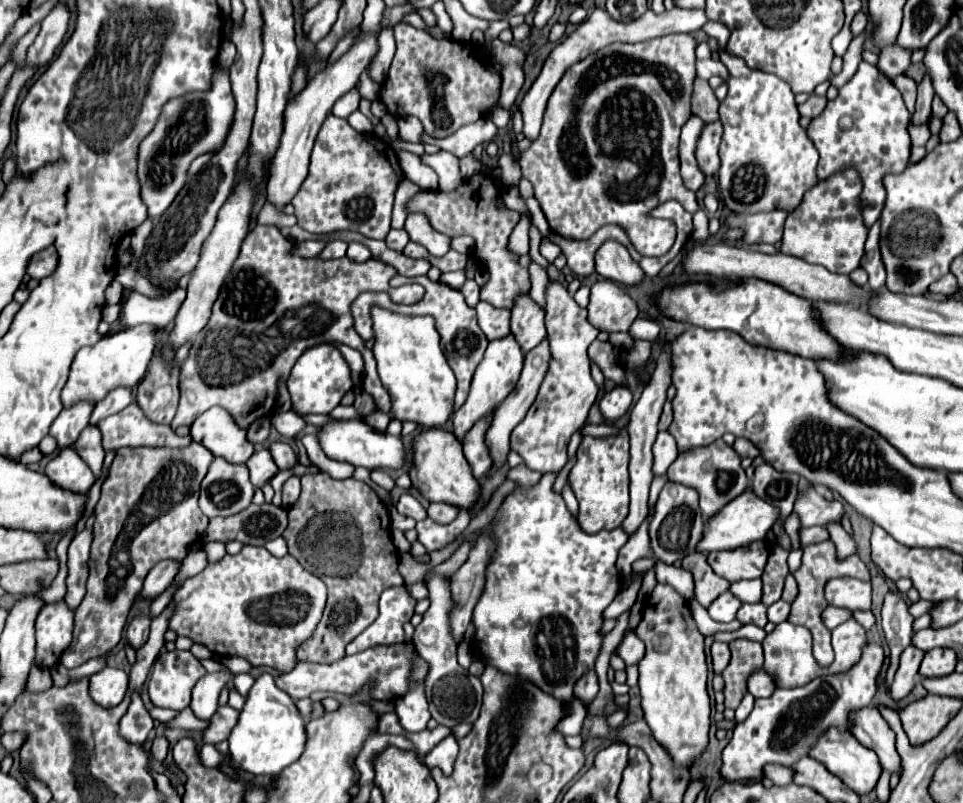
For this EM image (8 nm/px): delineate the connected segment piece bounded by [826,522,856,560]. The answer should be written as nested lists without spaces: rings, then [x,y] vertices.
[[[840,522],[826,524],[826,530],[828,530],[828,534],[830,534],[830,540],[836,544],[836,550],[838,550],[838,558],[840,558],[840,560],[856,552],[856,544],[854,544],[852,536],[842,528]]]

